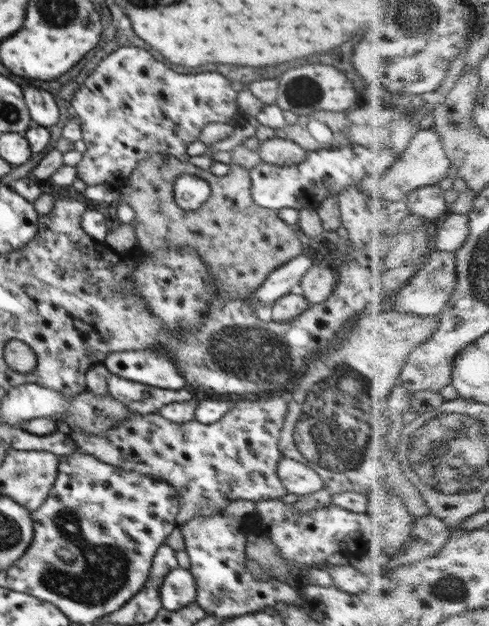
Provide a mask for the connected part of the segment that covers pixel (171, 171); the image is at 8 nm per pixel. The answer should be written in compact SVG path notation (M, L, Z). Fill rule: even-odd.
M156 150L156 154L148 154L142 162L138 162L126 180L126 186L118 190L120 201L130 205L136 212L131 223L137 244L146 253L158 248L194 249L226 295L245 300L250 293L256 292L270 272L304 252L297 227L284 222L277 211L262 208L254 202L249 172L234 161L225 176L215 176L210 170L168 152ZM184 174L198 176L211 187L211 196L204 206L192 212L182 210L175 200L174 181Z

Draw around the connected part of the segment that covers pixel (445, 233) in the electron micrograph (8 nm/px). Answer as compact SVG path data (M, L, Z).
M449 212L447 219L440 229L437 230L437 241L434 249L457 253L471 235L471 216Z

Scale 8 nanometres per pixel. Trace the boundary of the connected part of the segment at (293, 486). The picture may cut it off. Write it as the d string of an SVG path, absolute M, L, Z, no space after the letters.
M282 458L277 473L284 489L299 497L310 495L323 488L323 478L314 469L297 460Z

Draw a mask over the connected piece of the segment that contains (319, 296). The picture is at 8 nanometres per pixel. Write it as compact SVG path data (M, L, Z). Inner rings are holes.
M312 265L308 272L303 274L299 282L302 288L302 296L306 298L310 306L320 306L332 294L337 283L336 272L330 267Z

